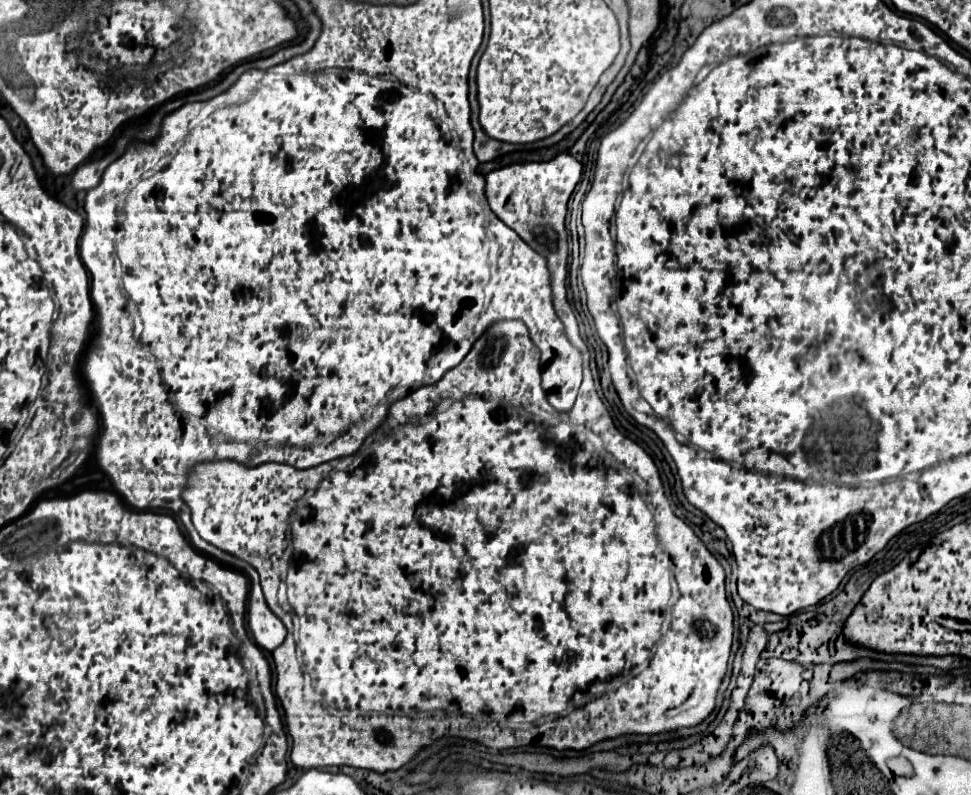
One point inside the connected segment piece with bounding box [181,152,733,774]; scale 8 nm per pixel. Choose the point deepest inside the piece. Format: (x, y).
(417, 518)

